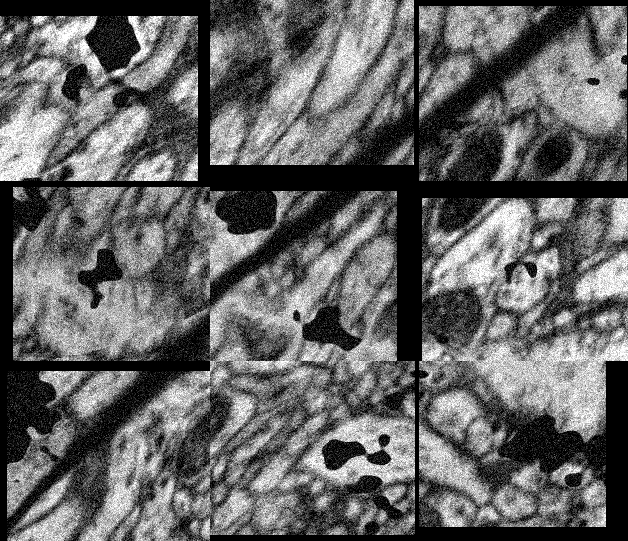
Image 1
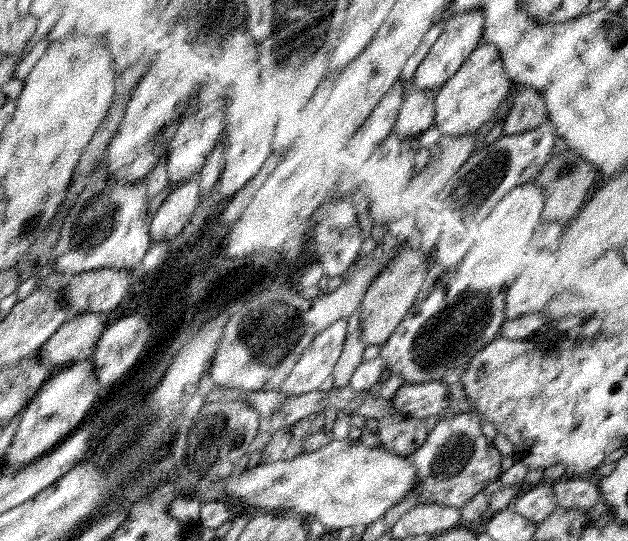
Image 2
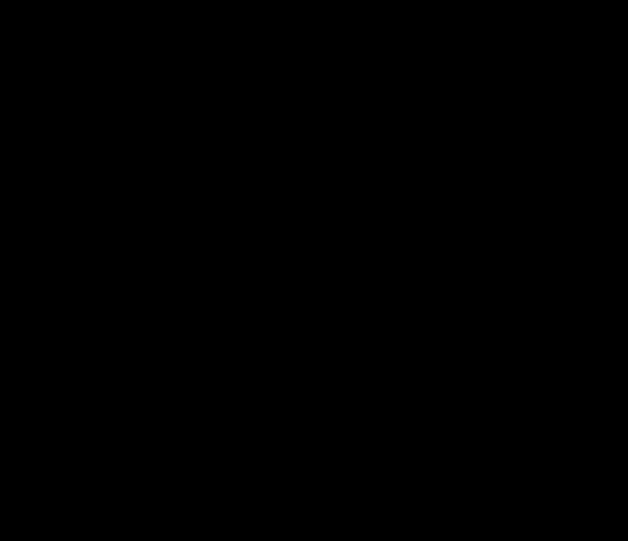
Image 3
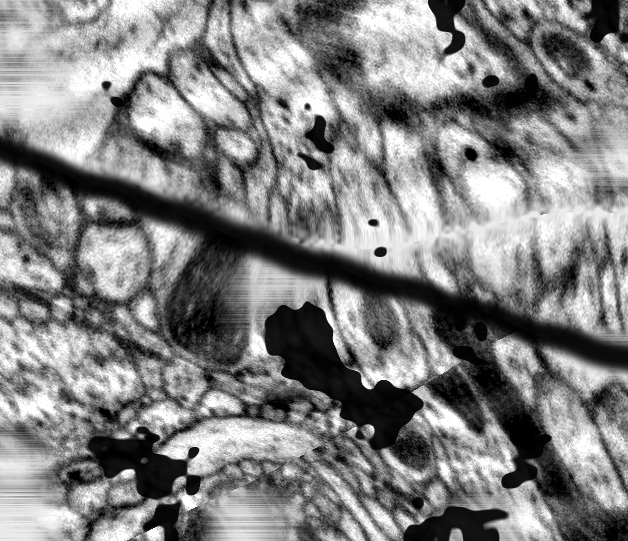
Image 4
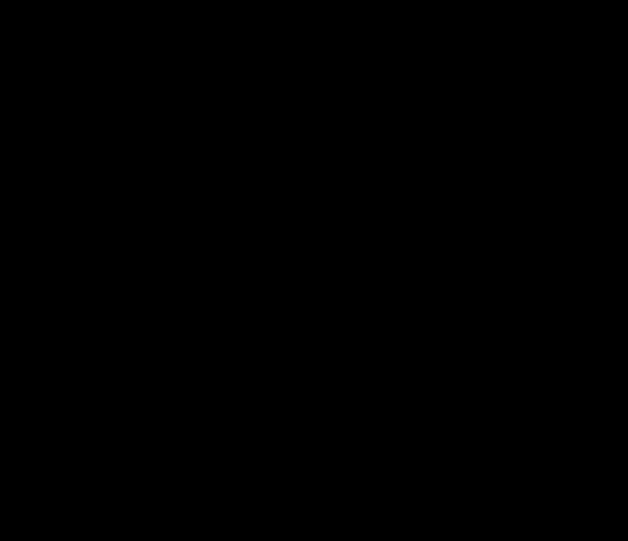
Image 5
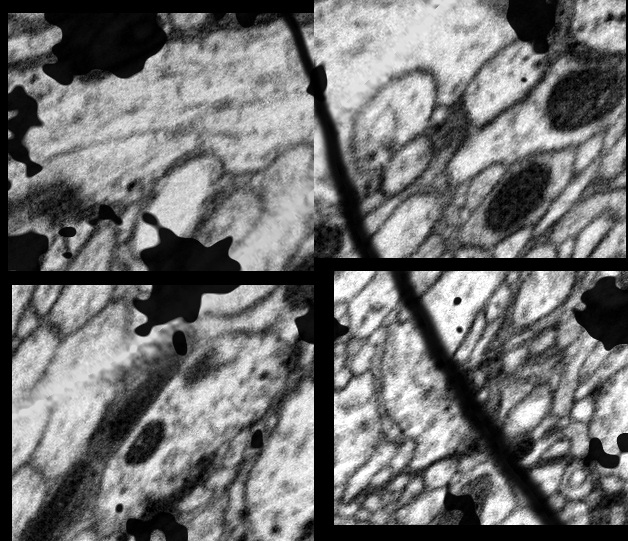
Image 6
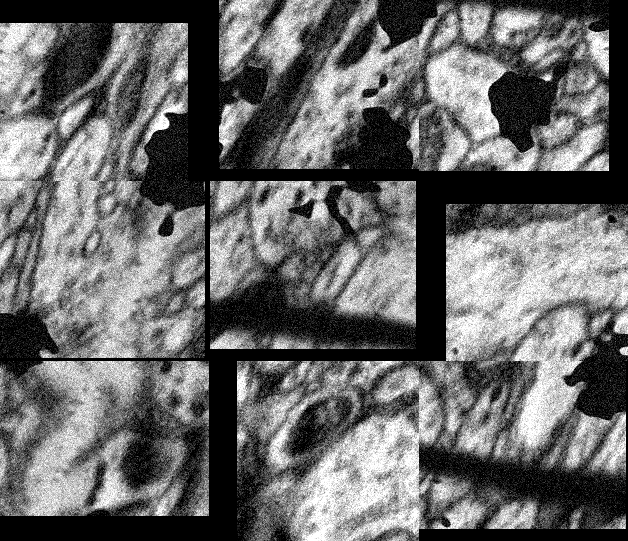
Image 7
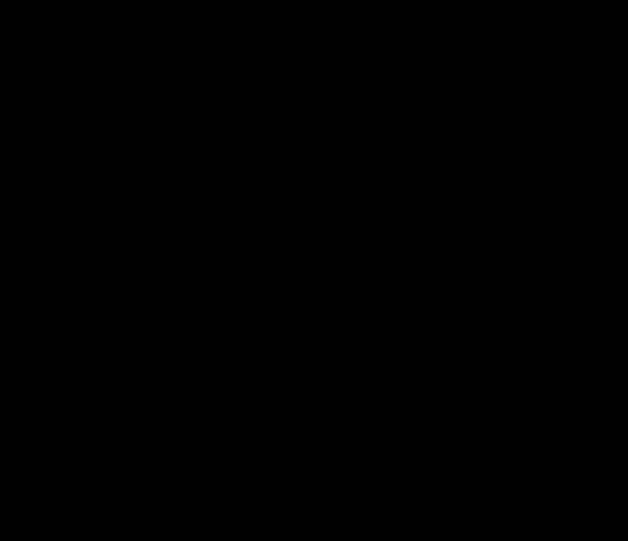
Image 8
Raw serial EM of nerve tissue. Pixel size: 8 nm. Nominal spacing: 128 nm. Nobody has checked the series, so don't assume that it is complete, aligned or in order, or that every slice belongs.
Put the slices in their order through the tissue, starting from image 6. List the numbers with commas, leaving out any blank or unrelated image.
6, 7, 4, 1, 2

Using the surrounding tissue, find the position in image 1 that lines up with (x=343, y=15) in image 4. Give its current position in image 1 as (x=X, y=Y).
(x=291, y=35)

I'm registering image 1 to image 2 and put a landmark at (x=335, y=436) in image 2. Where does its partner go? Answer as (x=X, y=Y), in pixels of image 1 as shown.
(x=343, y=404)

